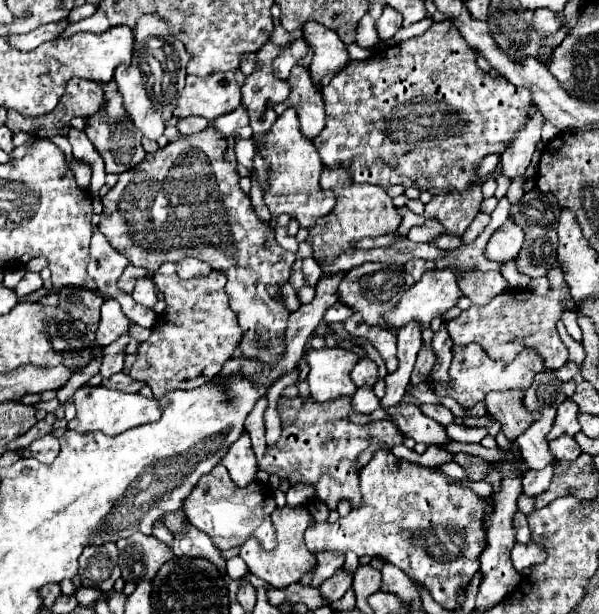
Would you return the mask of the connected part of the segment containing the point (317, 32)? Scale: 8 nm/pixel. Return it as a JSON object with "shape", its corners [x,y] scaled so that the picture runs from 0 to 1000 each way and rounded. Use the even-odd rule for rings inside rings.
{"shape":[[[513,36],[506,39],[506,65],[523,75],[523,101],[516,117],[529,137],[543,121],[563,117],[576,107],[583,94],[579,75],[556,49],[536,42],[533,36]]]}

